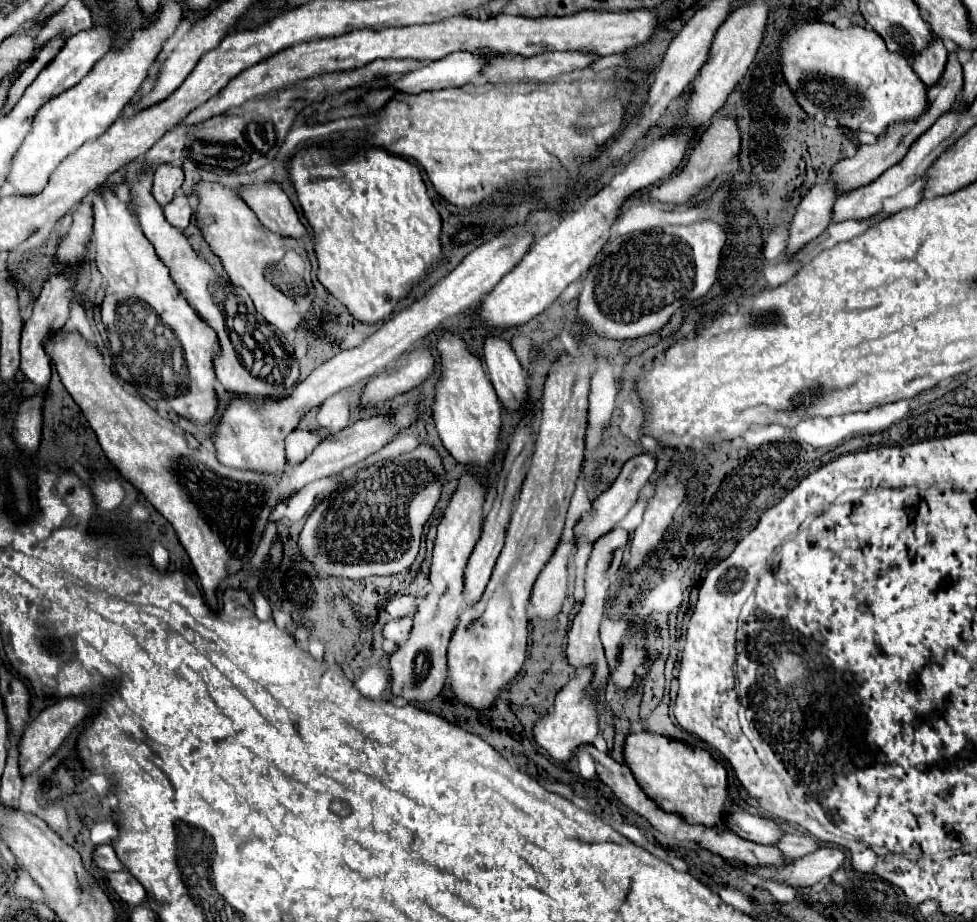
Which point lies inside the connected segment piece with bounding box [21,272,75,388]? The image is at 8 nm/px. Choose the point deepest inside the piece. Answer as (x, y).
(51, 310)

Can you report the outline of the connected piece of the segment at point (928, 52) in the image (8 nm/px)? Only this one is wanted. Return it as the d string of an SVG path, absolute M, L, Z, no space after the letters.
M937 36L937 40L933 40L933 44L929 44L929 48L921 52L921 56L913 56L911 66L925 86L933 86L941 78L945 62L947 62L947 50L943 46L943 40Z

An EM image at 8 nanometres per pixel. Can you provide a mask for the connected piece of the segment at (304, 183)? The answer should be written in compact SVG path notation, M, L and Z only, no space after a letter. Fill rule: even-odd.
M311 146L293 154L287 162L289 180L313 230L317 254L317 280L361 322L381 322L407 296L411 286L425 278L441 256L441 216L427 196L427 186L415 164L377 146L359 148L349 160L335 160L323 146Z

